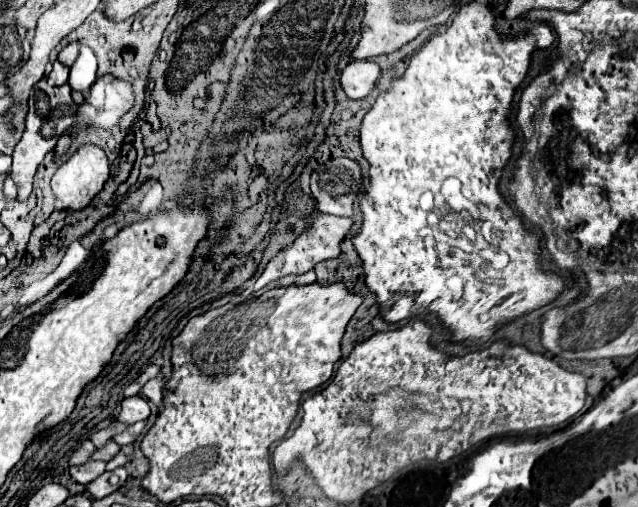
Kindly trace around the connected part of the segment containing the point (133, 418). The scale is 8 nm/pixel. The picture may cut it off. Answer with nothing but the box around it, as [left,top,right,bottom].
[117,396,151,424]

